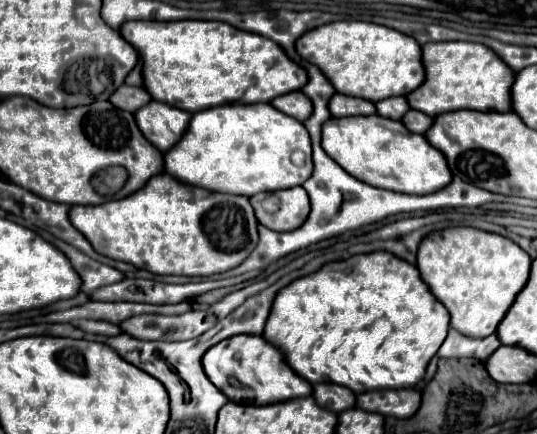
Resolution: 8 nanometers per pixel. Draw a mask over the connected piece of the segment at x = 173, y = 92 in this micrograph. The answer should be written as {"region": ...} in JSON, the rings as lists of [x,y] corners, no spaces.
{"region":[[[133,20],[121,26],[121,36],[141,54],[143,58],[143,86],[149,90],[149,96],[159,102],[177,106],[179,110],[199,112],[205,108],[221,104],[257,104],[271,102],[273,98],[301,90],[307,82],[307,72],[291,62],[287,54],[259,34],[243,32],[227,22],[205,22],[205,20],[177,20],[177,22],[157,22],[157,20]]]}

